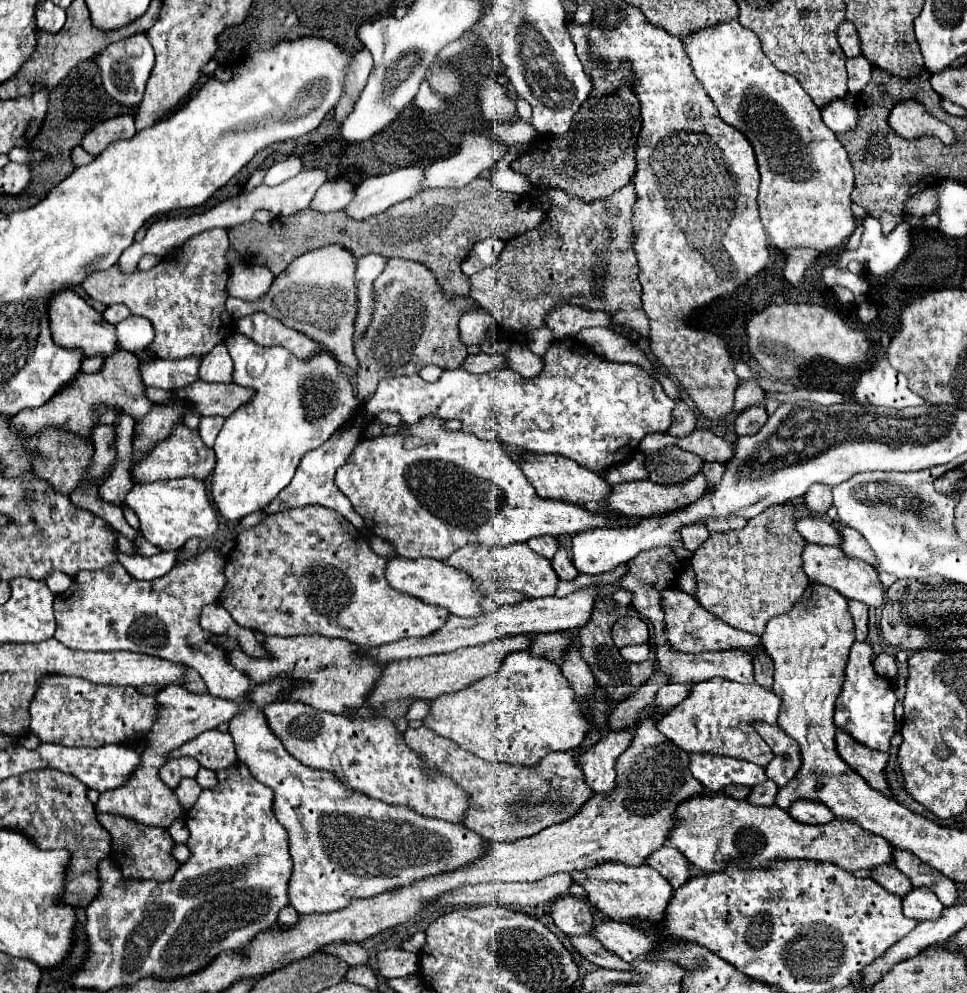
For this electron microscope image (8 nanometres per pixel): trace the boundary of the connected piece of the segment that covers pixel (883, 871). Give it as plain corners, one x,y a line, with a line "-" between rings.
893,865
875,867
875,869
871,871
871,877
873,877
883,889
887,889
887,891
891,891
891,893
897,893
897,895
901,895
901,897
905,897
905,895
913,889
913,885
909,883
909,877
903,875
901,871
897,871
897,867
893,867

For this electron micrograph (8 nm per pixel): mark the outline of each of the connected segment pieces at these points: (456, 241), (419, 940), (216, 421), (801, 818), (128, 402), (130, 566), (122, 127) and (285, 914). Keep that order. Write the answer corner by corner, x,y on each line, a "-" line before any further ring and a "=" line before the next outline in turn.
477,177
461,189
427,189
365,221
353,221
343,211
315,213
305,209
297,215
283,217
283,223
275,219
271,225
261,225
257,221
237,225
229,229
229,241
245,263
267,265
275,275
279,275
299,255
333,243
353,251
357,257
367,253
403,257
427,265
449,295
467,297
469,279
461,273
461,263
469,255
471,247
483,237
501,237
509,241
537,227
543,217
545,213
537,207
533,195
503,193
493,187
491,179
=
413,933
411,939
401,941
397,947
403,951
419,951
423,947
423,943
425,943
425,933
=
205,417
205,419
201,419
199,435
201,435
201,439
203,439
203,443
207,447
213,447
213,443
215,443
221,427
223,427
223,421
225,419
221,419
221,417
=
799,799
797,803
793,803
789,809
789,815
795,821
807,823
807,825
825,825
833,821
833,813
829,811
829,807
825,807
823,803
805,801
805,799
=
117,351
105,361
103,371
99,371
95,375
79,373
69,387
59,391
43,407
25,409
25,411
17,413
13,417
13,427
17,427
21,431
23,439
27,439
29,435
37,435
45,427
61,427
61,429
67,429
67,431
79,435
79,437
83,435
85,439
89,439
91,437
91,429
97,425
95,423
95,415
93,415
93,405
97,405
97,403
111,405
111,407
131,415
133,419
139,419
139,417
147,415
155,407
155,403
151,403
145,397
145,393
143,393
145,385
141,383
137,367
139,367
139,359
137,359
135,353
=
117,549
117,561
133,575
135,579
157,579
167,575
173,569
175,557
179,551
173,553
159,553
153,557
137,557
137,555
127,555
=
117,115
111,119
99,121
91,131
87,131
81,141
81,147
87,153
97,157
111,143
119,139
131,139
133,135
135,135
135,119
131,115
=
289,905
289,907
285,907
285,909
279,911
277,925
279,925
279,927
293,927
293,923
297,923
297,919
299,919
299,913
293,911
293,907

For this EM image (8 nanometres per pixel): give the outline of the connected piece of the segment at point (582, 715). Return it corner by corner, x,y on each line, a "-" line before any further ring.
517,651
517,653
511,653
505,657
503,665
499,667
499,671
495,675
485,677
457,693
449,693
449,695
433,699
431,715
423,721
423,725
433,729
437,735
443,735
443,737
455,741
461,749
465,749
485,761
499,761
499,763
531,767
531,765
537,765
551,751
577,749
583,743
583,739
587,737
587,731
607,729
611,709
613,709
613,703
609,703
609,699
605,699
605,691
601,691
601,687
595,687
595,691
585,697
577,697
575,691
571,689
569,681
565,679
565,675
561,673
559,665
551,663
545,657
535,657
529,651

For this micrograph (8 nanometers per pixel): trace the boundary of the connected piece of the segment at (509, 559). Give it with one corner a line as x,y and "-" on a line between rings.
471,543
471,545
465,545
459,551
455,551
443,563
453,565
455,569
465,569
465,573
469,573
473,581
477,581
477,589
487,595
491,595
499,589
513,589
529,599
535,599
535,597
555,595
557,581
559,581
557,573
551,567
551,561
537,555
533,549
529,549
527,543
517,543
517,545
503,547
503,549
481,547
479,543

